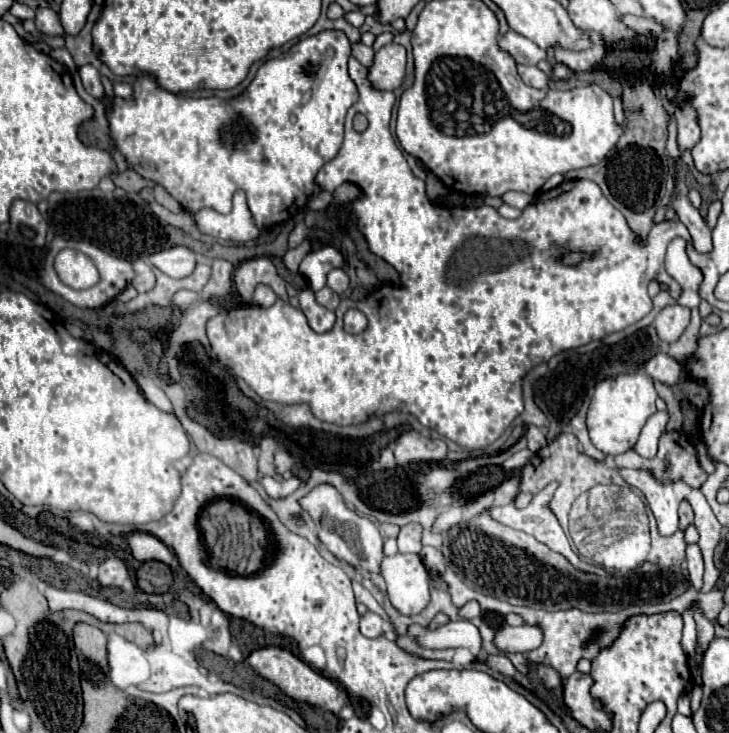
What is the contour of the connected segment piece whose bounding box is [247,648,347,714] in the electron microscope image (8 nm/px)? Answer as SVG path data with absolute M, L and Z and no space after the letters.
M261 648L261 650L251 652L251 656L247 660L249 660L251 668L259 676L263 676L265 680L271 680L273 684L277 684L287 696L291 696L297 702L307 702L311 706L317 706L317 708L333 712L333 714L337 714L347 704L347 694L341 692L339 686L333 680L321 676L319 672L309 668L303 660L299 660L297 656L293 656L287 650L281 650L281 648Z

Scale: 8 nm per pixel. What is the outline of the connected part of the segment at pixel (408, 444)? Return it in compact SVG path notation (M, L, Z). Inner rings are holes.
M405 432L395 444L395 460L401 468L413 462L443 462L447 444L443 440L423 438L417 432Z

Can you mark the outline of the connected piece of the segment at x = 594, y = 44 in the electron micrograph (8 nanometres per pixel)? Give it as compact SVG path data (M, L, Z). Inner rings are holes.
M587 30L587 36L591 40L591 46L585 50L567 50L561 46L555 46L555 60L559 64L565 64L573 72L591 72L593 68L601 66L603 54L607 54L607 44L601 34Z

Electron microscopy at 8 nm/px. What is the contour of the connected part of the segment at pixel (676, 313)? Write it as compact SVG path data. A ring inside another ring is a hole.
M679 304L665 306L655 318L655 328L657 328L659 340L663 340L665 344L675 342L687 328L689 316L691 316L691 310L685 306L679 306Z

